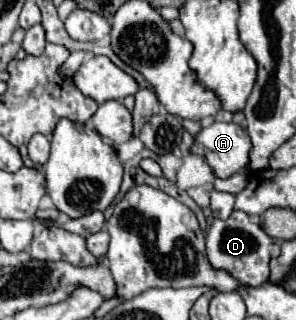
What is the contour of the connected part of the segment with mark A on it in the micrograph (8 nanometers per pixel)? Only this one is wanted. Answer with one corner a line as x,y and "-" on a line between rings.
214,121
212,125
200,129
200,133
194,137
190,153
202,155
206,159
206,163
210,165
212,173
218,179
228,179
228,177
232,177
234,173
238,173
240,169
244,169
248,165
248,153
250,153
250,149
252,149
250,135
248,135
248,131
242,125

